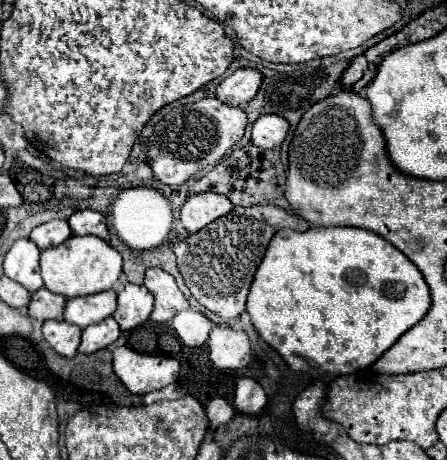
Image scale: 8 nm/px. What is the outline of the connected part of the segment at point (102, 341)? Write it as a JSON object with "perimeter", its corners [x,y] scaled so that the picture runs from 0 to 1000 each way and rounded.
{"perimeter":[[[233,691],[219,704],[206,704],[183,717],[183,743],[174,765],[183,770],[210,770],[215,761],[228,761],[260,743],[268,730],[268,709],[260,704],[255,691]]]}

